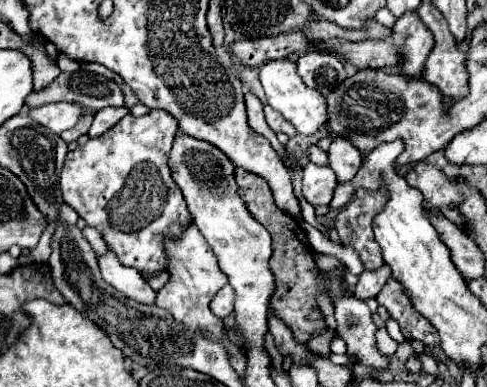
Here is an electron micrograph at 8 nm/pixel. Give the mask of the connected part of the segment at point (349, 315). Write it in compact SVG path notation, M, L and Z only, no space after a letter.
M344 267L336 269L336 271L330 271L330 293L332 293L332 299L336 303L336 323L338 323L338 337L344 339L346 347L348 347L348 355L356 357L356 363L360 365L366 365L366 367L372 367L376 371L388 371L390 367L390 357L380 353L378 347L376 347L376 339L374 339L374 333L376 333L376 325L372 321L372 313L368 309L368 305L360 299L356 299L354 295L350 297L344 297L340 295L340 279L342 279L342 273L344 273Z

